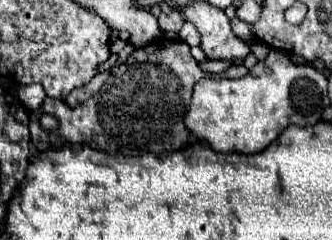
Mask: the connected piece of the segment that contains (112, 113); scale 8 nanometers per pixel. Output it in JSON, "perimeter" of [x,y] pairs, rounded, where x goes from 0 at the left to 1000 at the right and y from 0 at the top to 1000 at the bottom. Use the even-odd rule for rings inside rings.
{"perimeter":[[[482,154],[440,196],[404,204],[373,263],[343,271],[331,329],[307,354],[301,388],[259,429],[211,446],[193,413],[139,404],[127,446],[90,479],[96,596],[114,629],[145,621],[151,604],[181,613],[193,596],[259,596],[283,621],[367,646],[530,629],[560,613],[572,579],[572,546],[554,521],[554,479],[578,421],[584,354],[614,321],[723,329],[741,304],[747,288],[729,263],[693,271],[663,313],[620,304],[578,238],[566,179]],[[139,471],[175,496],[175,538],[145,546],[120,521],[120,488]]]}

